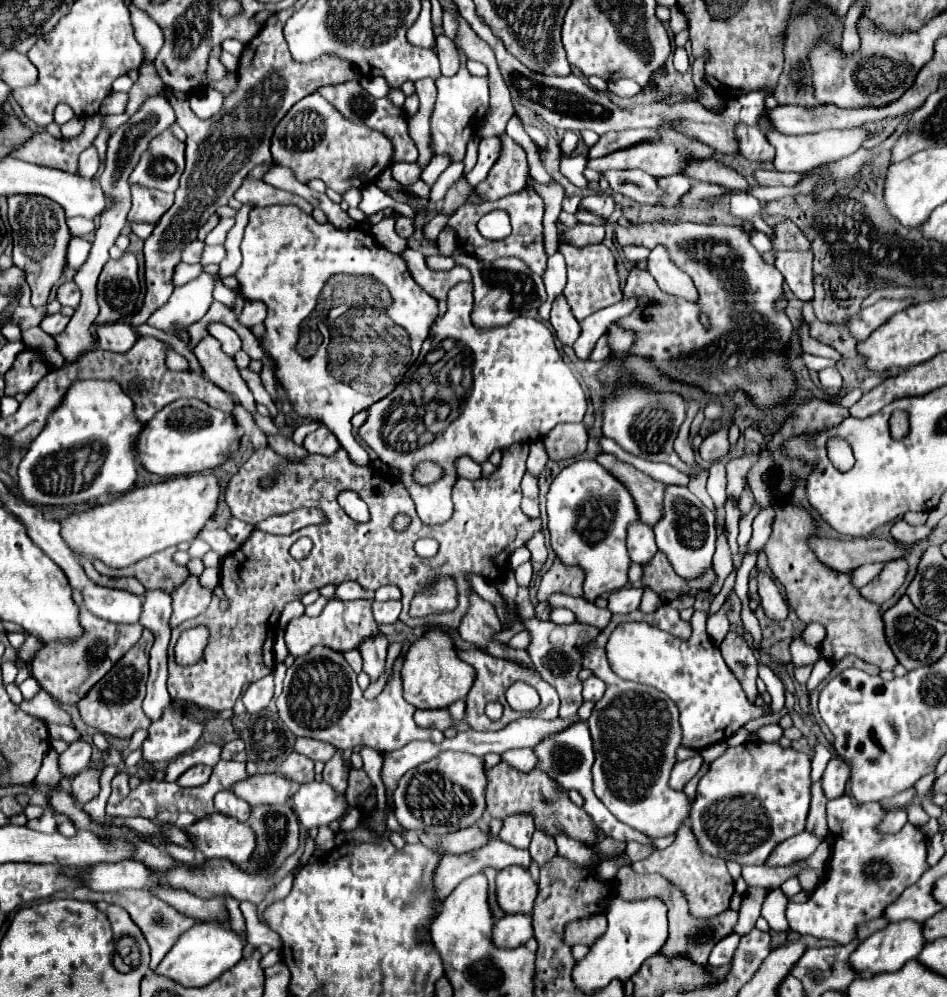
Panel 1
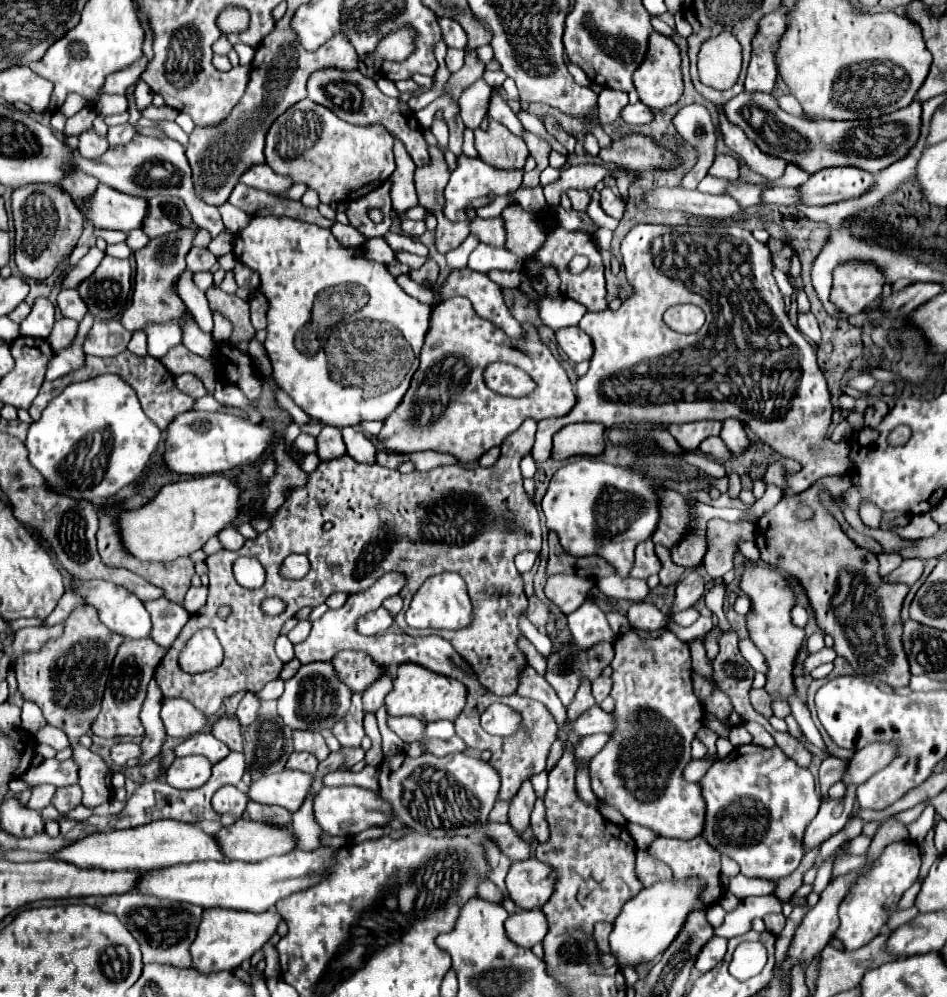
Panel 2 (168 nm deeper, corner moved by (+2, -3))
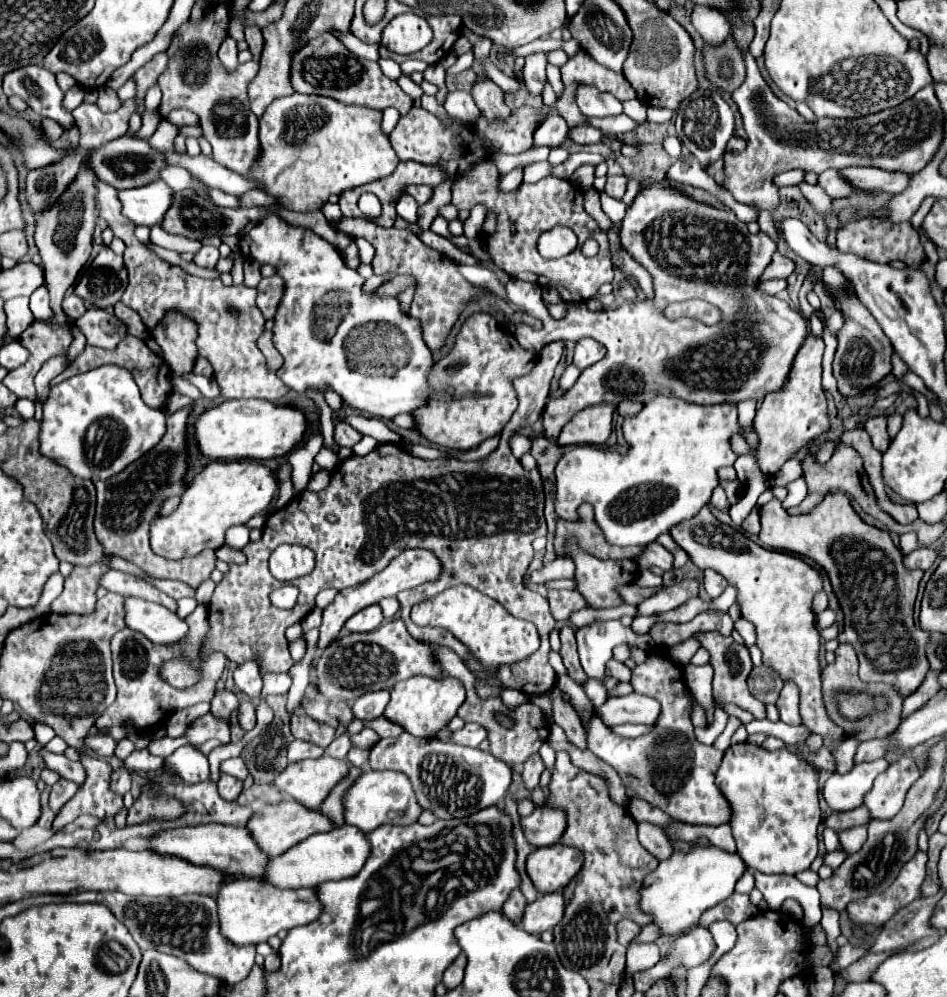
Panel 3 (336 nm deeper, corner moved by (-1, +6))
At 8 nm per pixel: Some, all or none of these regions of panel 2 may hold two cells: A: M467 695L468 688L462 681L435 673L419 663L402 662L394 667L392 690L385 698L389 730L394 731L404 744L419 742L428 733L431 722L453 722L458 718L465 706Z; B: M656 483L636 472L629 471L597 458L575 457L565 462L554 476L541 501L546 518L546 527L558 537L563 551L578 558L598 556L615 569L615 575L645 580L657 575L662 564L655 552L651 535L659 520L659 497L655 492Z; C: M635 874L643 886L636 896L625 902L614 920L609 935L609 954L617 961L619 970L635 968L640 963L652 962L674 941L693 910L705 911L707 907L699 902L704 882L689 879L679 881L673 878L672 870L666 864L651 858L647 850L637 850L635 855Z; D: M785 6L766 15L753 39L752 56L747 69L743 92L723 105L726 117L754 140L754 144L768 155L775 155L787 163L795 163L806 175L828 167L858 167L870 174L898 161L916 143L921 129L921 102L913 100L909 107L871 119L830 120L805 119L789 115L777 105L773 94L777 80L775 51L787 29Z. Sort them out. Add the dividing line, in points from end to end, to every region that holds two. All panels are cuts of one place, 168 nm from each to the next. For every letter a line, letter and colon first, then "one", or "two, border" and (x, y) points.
A: two, border (389, 716), (412, 715), (428, 725)
B: two, border (650, 538), (643, 539), (635, 547), (633, 566), (629, 571), (630, 576)
C: two, border (673, 879), (656, 881), (650, 886), (643, 888)
D: two, border (743, 92), (758, 93), (772, 94)

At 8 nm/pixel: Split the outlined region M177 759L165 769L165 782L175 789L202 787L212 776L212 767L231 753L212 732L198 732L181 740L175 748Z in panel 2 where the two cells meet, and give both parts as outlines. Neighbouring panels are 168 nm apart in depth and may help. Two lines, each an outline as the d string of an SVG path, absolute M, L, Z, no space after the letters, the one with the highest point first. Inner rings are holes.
M212 732L194 733L185 740L181 740L175 748L175 752L177 757L203 755L203 758L208 759L212 766L231 753L228 746L219 739L215 739Z
M203 755L177 757L165 769L165 782L175 789L191 789L202 787L212 776L212 765Z

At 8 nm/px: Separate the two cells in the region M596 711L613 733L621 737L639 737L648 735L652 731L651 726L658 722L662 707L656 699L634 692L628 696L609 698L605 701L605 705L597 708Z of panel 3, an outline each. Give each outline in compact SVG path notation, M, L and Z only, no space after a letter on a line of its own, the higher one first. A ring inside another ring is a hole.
M634 692L628 696L609 698L596 711L607 727L627 723L652 726L658 722L662 707L656 699Z
M627 723L610 727L610 730L621 737L639 737L648 735L652 731L652 727L650 725Z

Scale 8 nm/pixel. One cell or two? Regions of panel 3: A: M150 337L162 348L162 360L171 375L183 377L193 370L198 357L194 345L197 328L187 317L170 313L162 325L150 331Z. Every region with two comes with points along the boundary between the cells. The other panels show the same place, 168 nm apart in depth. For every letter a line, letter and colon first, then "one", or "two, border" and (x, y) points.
A: one

